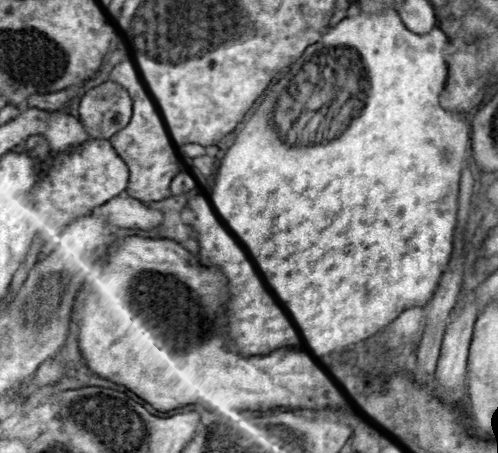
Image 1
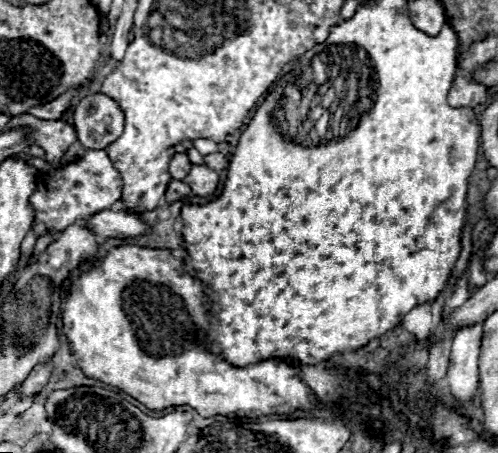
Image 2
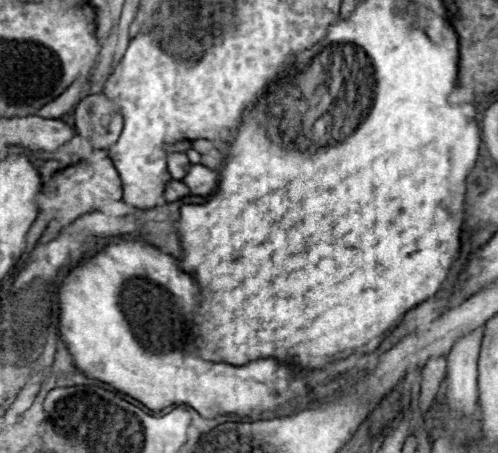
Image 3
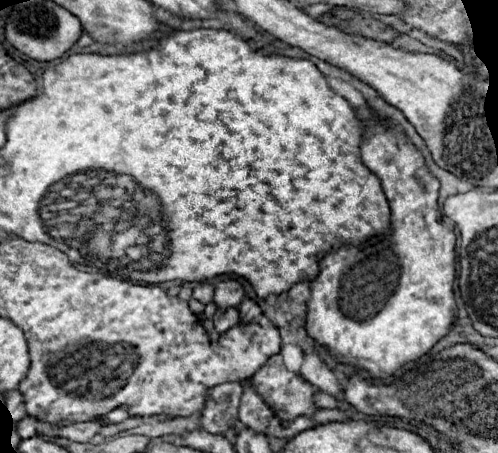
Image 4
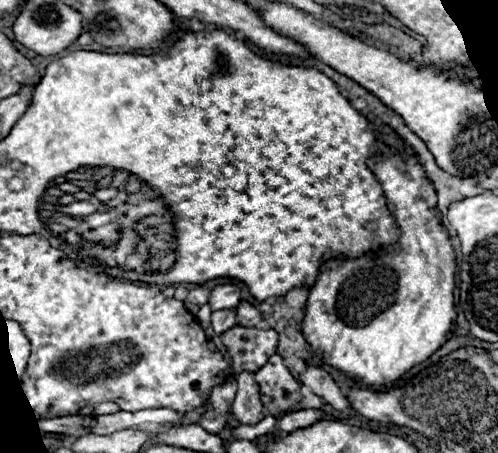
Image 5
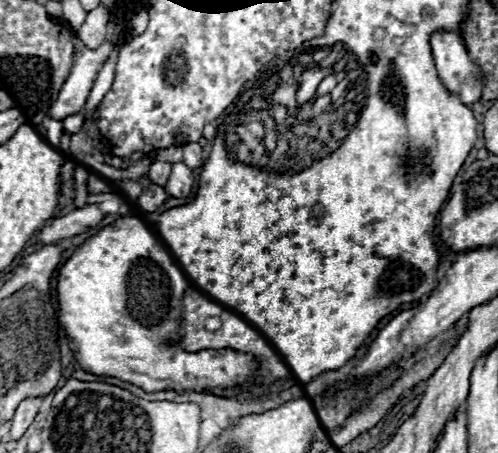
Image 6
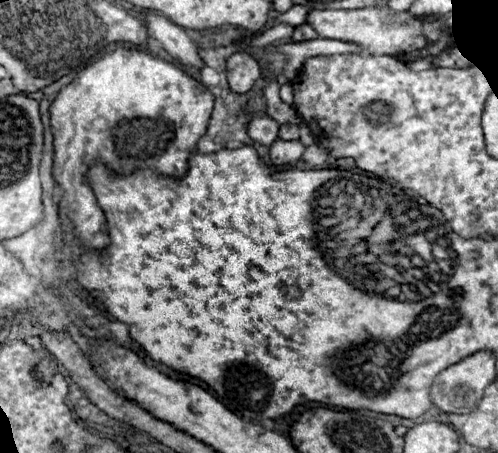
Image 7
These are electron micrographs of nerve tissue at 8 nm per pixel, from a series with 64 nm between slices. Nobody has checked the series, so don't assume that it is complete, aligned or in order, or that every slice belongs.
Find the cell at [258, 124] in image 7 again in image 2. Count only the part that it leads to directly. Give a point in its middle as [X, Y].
[176, 189]

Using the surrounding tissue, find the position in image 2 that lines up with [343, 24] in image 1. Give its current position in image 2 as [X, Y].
[351, 23]

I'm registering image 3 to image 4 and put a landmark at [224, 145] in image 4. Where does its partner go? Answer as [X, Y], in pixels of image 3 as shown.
[333, 239]

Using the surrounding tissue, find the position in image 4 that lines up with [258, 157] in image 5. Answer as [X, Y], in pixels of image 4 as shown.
[256, 157]

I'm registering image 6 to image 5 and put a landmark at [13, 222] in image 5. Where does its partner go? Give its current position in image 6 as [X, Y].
[343, 18]

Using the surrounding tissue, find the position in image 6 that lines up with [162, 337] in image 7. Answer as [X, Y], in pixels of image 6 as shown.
[317, 351]

